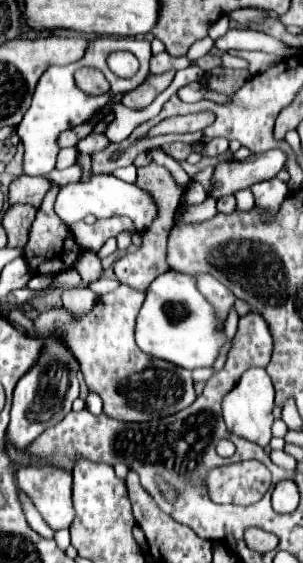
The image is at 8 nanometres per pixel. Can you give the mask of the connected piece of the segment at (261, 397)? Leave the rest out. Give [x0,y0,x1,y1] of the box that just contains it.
[222,367,274,447]

